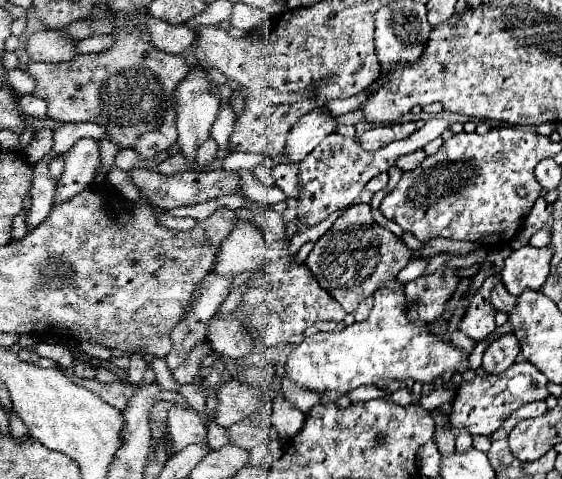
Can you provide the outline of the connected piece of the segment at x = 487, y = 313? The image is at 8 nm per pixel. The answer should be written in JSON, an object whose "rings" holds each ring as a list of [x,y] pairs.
{"rings":[[[491,275],[485,279],[481,289],[475,293],[465,317],[459,323],[459,331],[471,337],[473,341],[481,341],[495,331],[495,307],[491,303],[491,289],[501,281],[499,275]]]}

